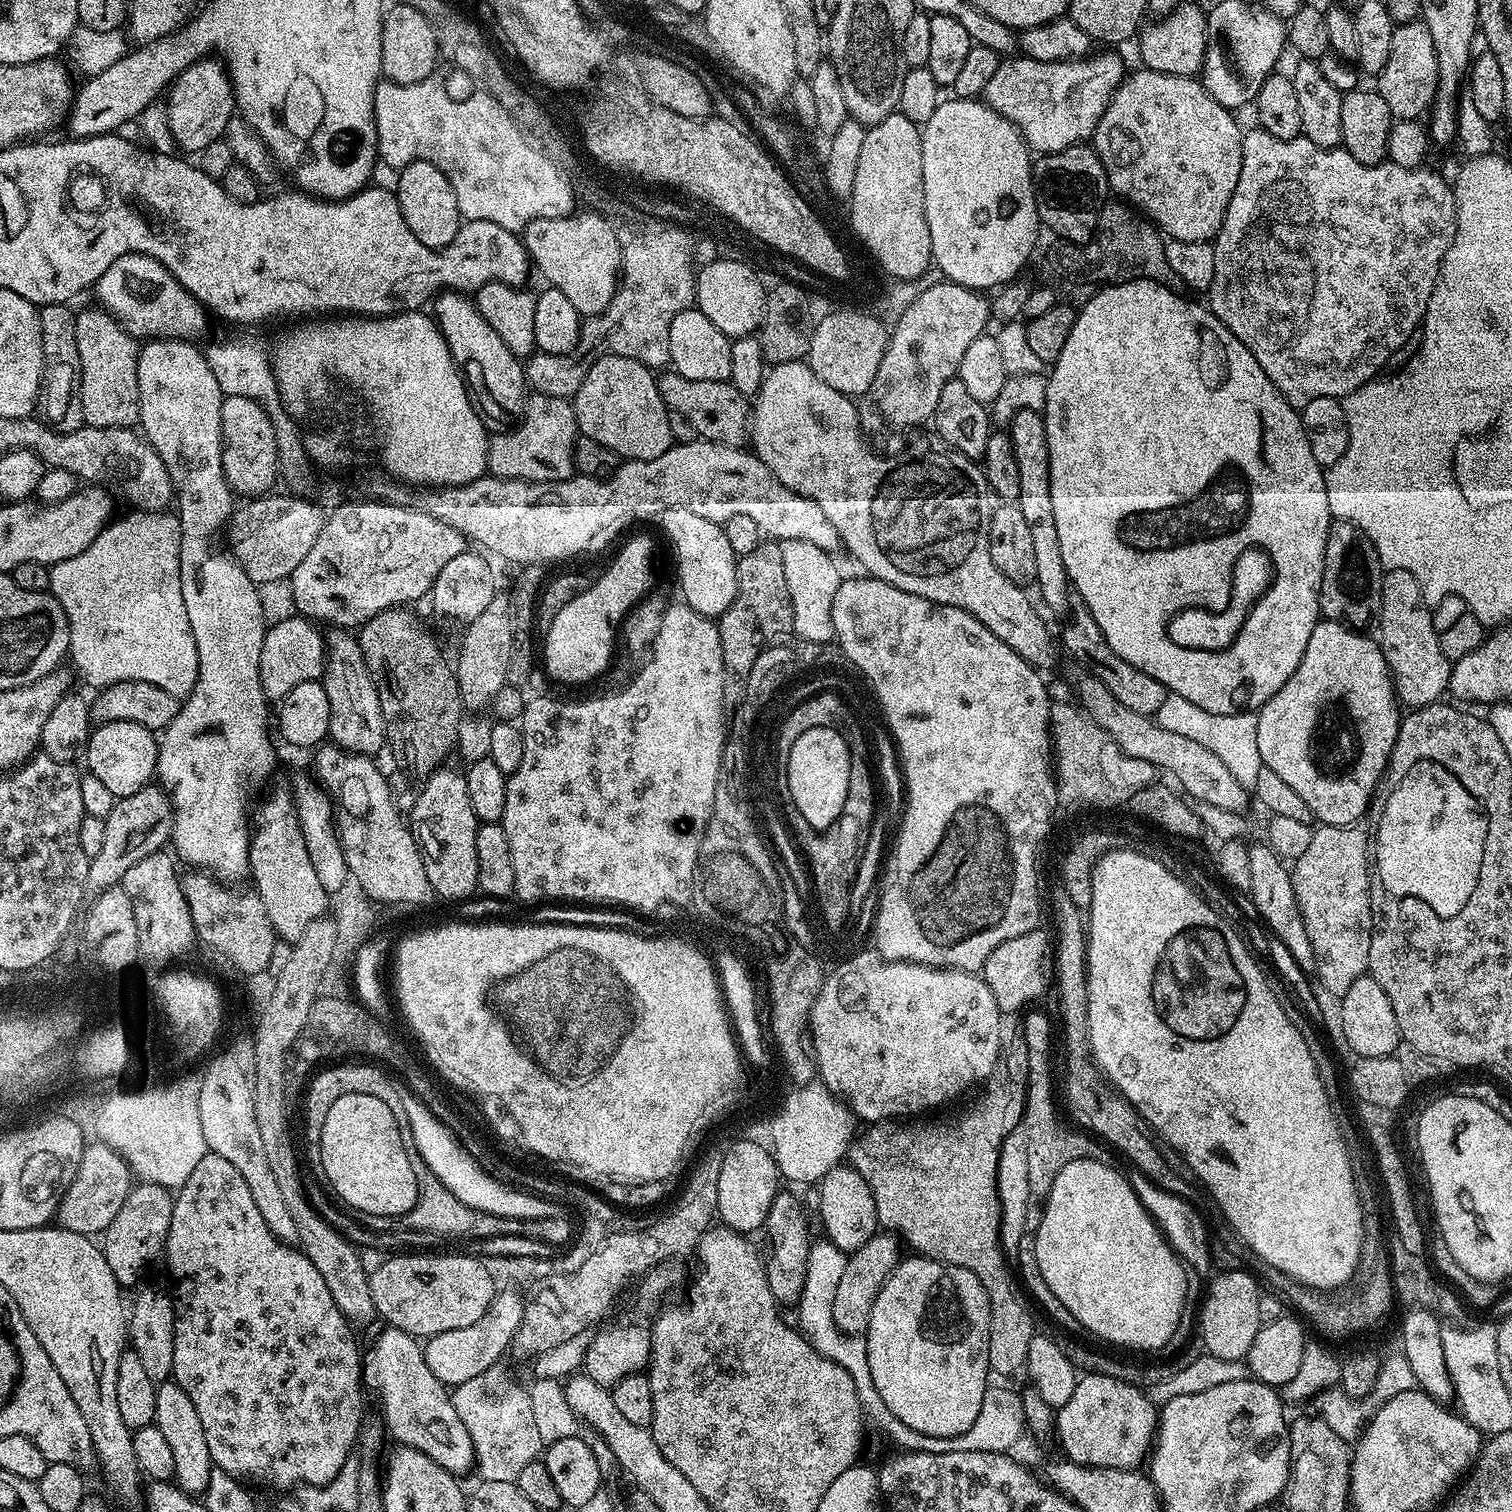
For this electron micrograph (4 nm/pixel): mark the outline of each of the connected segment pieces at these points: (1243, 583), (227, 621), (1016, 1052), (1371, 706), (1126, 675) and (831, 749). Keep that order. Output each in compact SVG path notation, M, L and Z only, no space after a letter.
M1247 548L1235 559L1231 572L1230 602L1222 612L1212 612L1207 608L1184 608L1176 612L1168 622L1168 637L1183 649L1221 652L1233 644L1253 606L1268 589L1273 578L1272 559L1261 548Z
M152 338L143 345L138 354L138 404L140 405L139 431L145 440L152 445L152 449L162 458L162 466L166 466L166 474L170 474L174 489L174 504L180 518L180 577L182 578L182 602L186 605L186 618L190 618L190 630L194 634L194 646L198 646L198 678L192 687L192 693L183 697L178 714L170 726L166 726L159 733L156 749L155 779L159 787L170 794L172 801L172 835L171 847L176 847L175 855L188 863L196 870L203 870L216 877L221 882L240 882L249 875L248 871L248 842L250 839L250 804L248 808L248 783L251 780L260 780L268 776L276 768L276 752L272 749L272 740L268 737L268 708L270 701L264 697L260 675L258 674L258 658L262 654L262 642L266 631L264 624L264 604L260 601L261 589L246 574L232 553L225 550L216 539L221 539L227 529L229 520L234 511L234 493L226 482L222 470L222 402L224 391L218 386L218 378L214 378L214 370L210 370L210 362L206 362L203 351L195 343L187 340L169 340L167 338Z
M1016 1034L1016 1036L1010 1037L1009 1040L1007 1037L1006 1047L1002 1052L1002 1063L999 1065L998 1071L983 1085L982 1091L984 1093L965 1112L960 1112L957 1116L950 1117L949 1120L916 1118L911 1122L881 1122L865 1127L865 1132L862 1133L861 1131L858 1138L853 1139L846 1155L847 1163L858 1174L862 1174L862 1178L866 1178L866 1182L874 1194L876 1219L881 1229L887 1230L892 1234L898 1234L899 1239L907 1247L909 1244L913 1248L911 1250L913 1253L926 1256L930 1260L941 1260L943 1264L970 1270L970 1274L974 1274L974 1278L978 1278L978 1282L982 1282L982 1290L986 1290L986 1298L990 1302L990 1358L988 1359L988 1366L995 1375L997 1372L1000 1376L1012 1376L1019 1368L1021 1371L1025 1367L1026 1350L1030 1348L1032 1337L1037 1335L1038 1332L1035 1322L1032 1321L1032 1312L1028 1309L1029 1297L1023 1291L1020 1293L1016 1289L1016 1284L1018 1285L1017 1277L1014 1275L1013 1269L1004 1255L1004 1247L1000 1244L1000 1152L1004 1149L1006 1138L1012 1133L1014 1126L1018 1126L1018 1122L1022 1118L1024 1113L1024 1092L1027 1089L1028 1059L1026 1058L1026 1042L1023 1035Z
M1321 619L1314 626L1314 634L1310 634L1310 642L1306 642L1298 670L1294 670L1286 686L1258 710L1258 754L1264 767L1274 770L1274 774L1310 806L1320 824L1356 824L1359 816L1361 819L1369 811L1376 786L1392 756L1401 719L1392 673L1379 643L1347 624Z
M1076 598L1071 601L1068 618L1068 625L1064 628L1064 644L1062 640L1063 651L1065 648L1089 675L1100 680L1102 686L1106 686L1106 690L1110 690L1110 694L1114 694L1114 698L1118 698L1118 702L1126 706L1126 710L1134 710L1134 714L1155 717L1156 711L1162 707L1162 702L1166 702L1166 698L1170 695L1168 688L1162 686L1158 678L1150 678L1150 674L1142 674L1142 670L1130 666L1130 662L1118 658L1118 654L1110 650L1110 642L1106 642L1106 634L1098 630L1098 622L1094 622L1083 600Z
M838 729L807 730L790 748L788 774L793 808L800 810L811 824L828 824L828 819L842 809L849 785L851 756L848 743Z

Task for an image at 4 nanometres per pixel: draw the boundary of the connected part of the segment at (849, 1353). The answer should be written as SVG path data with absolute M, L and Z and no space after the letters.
M827 1238L821 1239L821 1244L818 1242L812 1244L812 1249L810 1250L810 1258L808 1259L808 1269L806 1270L806 1286L802 1286L802 1294L800 1295L800 1303L798 1305L798 1311L800 1311L800 1324L798 1323L799 1331L805 1333L809 1342L816 1347L826 1358L830 1358L834 1362L838 1362L838 1366L842 1366L842 1370L846 1370L846 1374L850 1374L850 1378L854 1380L854 1386L858 1390L858 1398L860 1399L860 1407L864 1409L864 1415L870 1421L871 1427L872 1424L880 1432L885 1432L890 1439L893 1440L897 1445L895 1446L900 1450L907 1450L909 1452L925 1452L926 1454L936 1454L936 1448L948 1448L948 1444L944 1444L944 1438L934 1438L933 1436L927 1436L926 1434L918 1434L918 1430L910 1430L910 1426L906 1426L906 1422L902 1422L893 1414L890 1410L890 1406L886 1406L886 1402L882 1402L882 1394L878 1394L878 1390L874 1386L874 1378L870 1378L870 1358L868 1357L868 1342L864 1336L848 1336L842 1330L838 1330L838 1326L834 1322L834 1294L838 1291L838 1278L842 1278L842 1270L846 1266L848 1261L848 1256L838 1250Z

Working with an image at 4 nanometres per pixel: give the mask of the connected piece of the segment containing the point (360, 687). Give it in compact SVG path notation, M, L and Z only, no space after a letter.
M332 630L326 636L326 659L324 662L324 674L322 683L326 692L326 699L330 708L330 724L328 736L335 747L342 748L346 752L355 752L357 756L375 757L379 748L385 747L384 719L382 718L382 706L378 702L378 690L372 685L370 674L366 670L366 662L362 658L360 641L351 631Z

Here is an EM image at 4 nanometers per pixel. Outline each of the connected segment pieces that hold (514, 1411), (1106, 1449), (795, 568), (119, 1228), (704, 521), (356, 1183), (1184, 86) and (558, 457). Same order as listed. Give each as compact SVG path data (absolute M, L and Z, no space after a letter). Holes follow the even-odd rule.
M498 1361L466 1382L453 1387L451 1406L474 1444L475 1469L480 1480L506 1482L516 1480L524 1466L537 1459L544 1445L537 1433L531 1409L530 1391L520 1386L503 1361Z
M1084 1374L1077 1379L1070 1402L1055 1413L1055 1435L1058 1440L1060 1436L1063 1455L1076 1464L1136 1470L1149 1455L1157 1423L1157 1405L1148 1399L1143 1387L1109 1376Z
M801 540L779 541L782 563L786 570L786 583L790 585L790 602L794 606L794 626L792 632L799 639L808 640L814 646L833 643L836 631L832 607L834 594L842 579L840 568L835 564L833 553L814 546L814 542Z
M137 1183L122 1210L118 1210L114 1222L110 1222L108 1229L102 1233L104 1257L121 1286L139 1285L140 1275L147 1270L148 1263L163 1253L164 1240L170 1230L173 1199L173 1193L163 1184Z
M671 508L661 512L658 523L664 527L672 552L676 555L676 576L680 579L683 603L698 614L718 618L736 597L736 562L734 550L726 538L723 527L710 518L702 518L685 508Z
M345 1094L342 1098L338 1098L335 1104L331 1106L329 1113L326 1114L325 1125L322 1126L321 1134L321 1166L323 1168L322 1176L328 1179L330 1187L336 1191L336 1196L340 1200L345 1200L349 1204L352 1212L365 1211L372 1215L388 1215L393 1218L399 1218L408 1213L416 1204L418 1198L418 1182L414 1182L414 1170L410 1170L410 1158L406 1154L406 1150L402 1150L402 1137L398 1132L398 1124L394 1122L394 1117L390 1114L389 1107L386 1102L381 1099L371 1097L367 1094Z
M1141 67L1139 71L1129 71L1125 75L1124 81L1116 87L1102 118L1098 122L1096 133L1093 134L1090 141L1091 147L1095 148L1102 166L1106 170L1108 187L1115 195L1116 192L1120 195L1117 197L1121 201L1139 209L1165 237L1182 242L1215 241L1217 234L1220 233L1222 222L1226 218L1226 206L1230 206L1234 186L1238 186L1238 174L1242 170L1242 128L1236 125L1236 120L1232 117L1235 115L1229 109L1214 102L1214 98L1204 89L1203 83L1199 79L1191 76L1179 76L1178 74L1162 74L1155 72L1153 68Z
M541 392L529 395L518 423L501 436L488 441L488 472L506 480L567 480L573 475L572 448L578 429L576 409L571 399L547 396ZM513 431L513 432L512 432Z

